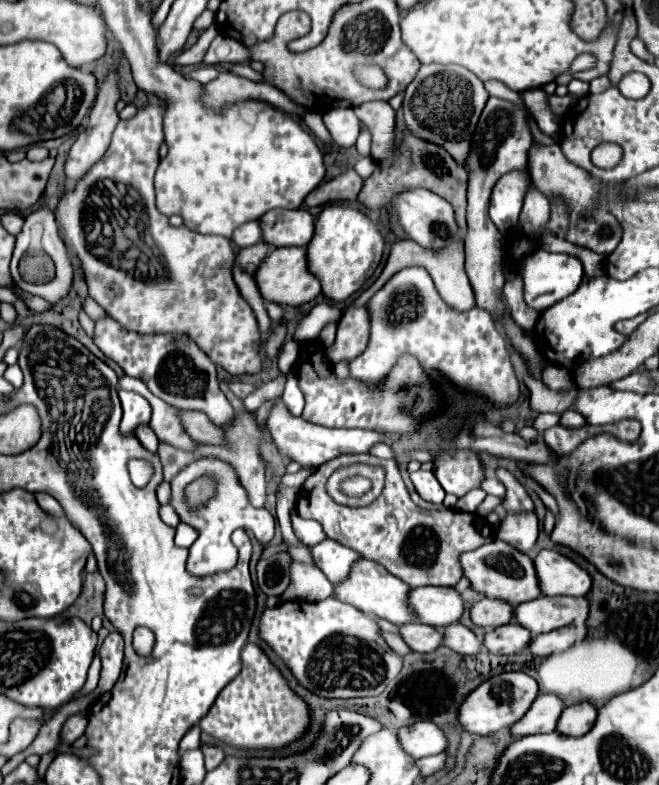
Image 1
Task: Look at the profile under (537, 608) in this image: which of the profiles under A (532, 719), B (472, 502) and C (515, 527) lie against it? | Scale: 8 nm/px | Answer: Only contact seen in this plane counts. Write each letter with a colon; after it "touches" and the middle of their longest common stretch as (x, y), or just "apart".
A: apart
B: apart
C: apart

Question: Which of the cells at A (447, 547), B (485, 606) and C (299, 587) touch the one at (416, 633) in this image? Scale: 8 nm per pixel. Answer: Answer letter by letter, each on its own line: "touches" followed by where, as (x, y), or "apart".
A: apart
B: apart
C: apart

